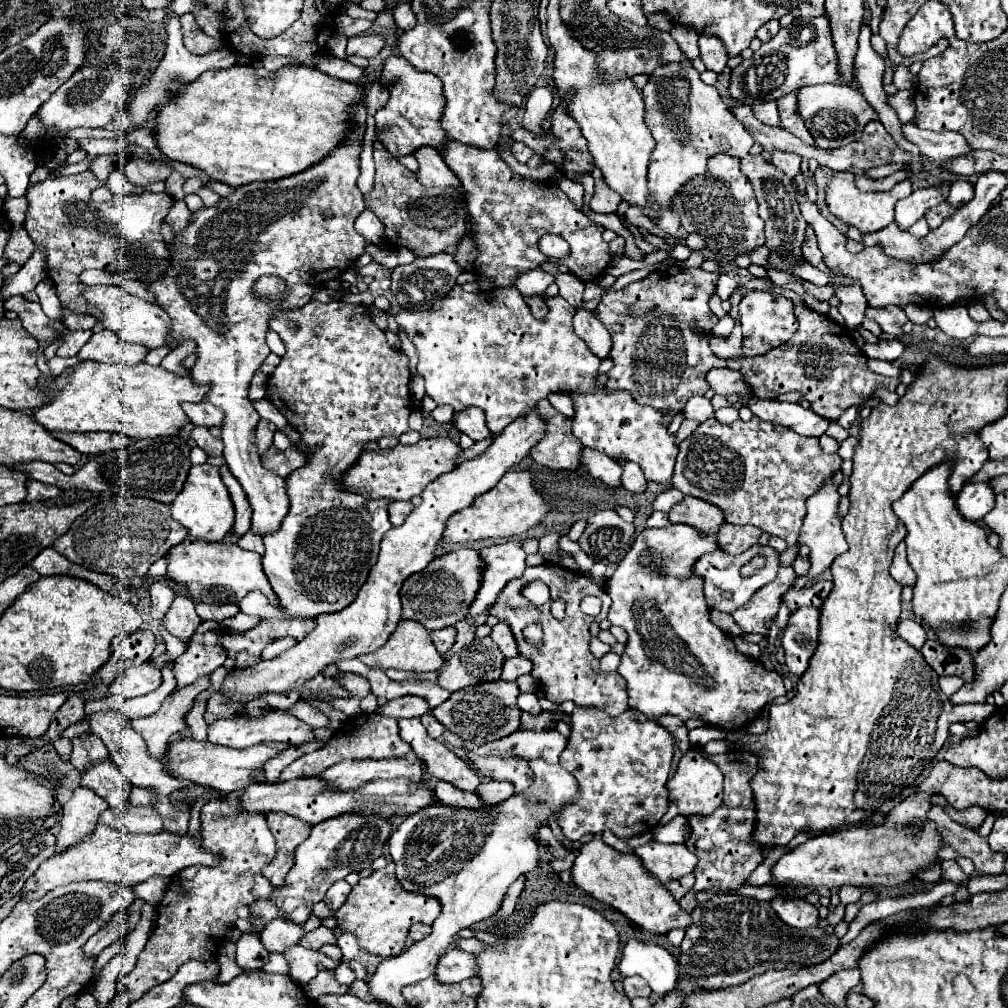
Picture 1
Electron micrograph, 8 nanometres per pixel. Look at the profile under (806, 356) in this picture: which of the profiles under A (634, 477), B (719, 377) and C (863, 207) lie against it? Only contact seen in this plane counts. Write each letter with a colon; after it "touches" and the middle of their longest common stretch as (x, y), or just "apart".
A: apart
B: touches (746, 382)
C: apart

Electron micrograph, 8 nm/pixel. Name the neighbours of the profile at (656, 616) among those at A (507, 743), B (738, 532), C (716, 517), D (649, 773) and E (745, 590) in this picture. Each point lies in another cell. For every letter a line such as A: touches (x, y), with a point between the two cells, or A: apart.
A: apart
B: touches (716, 541)
C: touches (694, 528)
D: touches (643, 713)
E: touches (699, 576)

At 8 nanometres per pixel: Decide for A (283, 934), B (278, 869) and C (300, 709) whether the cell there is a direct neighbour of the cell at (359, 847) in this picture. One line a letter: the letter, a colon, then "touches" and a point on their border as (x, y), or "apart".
A: touches (283, 919)
B: touches (293, 858)
C: apart

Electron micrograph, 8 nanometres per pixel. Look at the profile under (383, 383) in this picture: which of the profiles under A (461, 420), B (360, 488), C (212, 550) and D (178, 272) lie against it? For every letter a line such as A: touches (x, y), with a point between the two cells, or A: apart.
A: apart
B: touches (356, 493)
C: touches (260, 591)
D: touches (288, 509)

